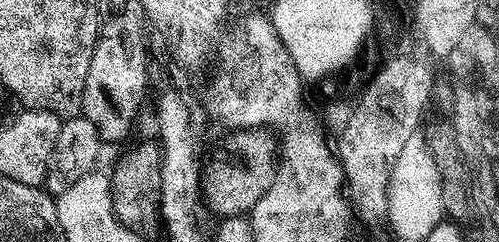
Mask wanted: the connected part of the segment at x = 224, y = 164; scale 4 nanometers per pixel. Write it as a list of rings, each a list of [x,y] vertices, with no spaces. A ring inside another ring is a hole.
[[[235,128],[220,146],[211,150],[211,155],[201,162],[199,171],[199,188],[201,198],[207,201],[207,206],[213,213],[219,214],[220,219],[237,218],[246,215],[269,192],[275,182],[277,173],[277,138],[270,134],[267,128]]]

